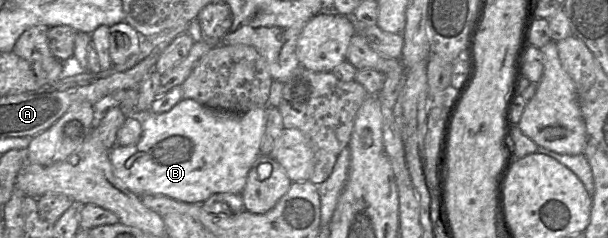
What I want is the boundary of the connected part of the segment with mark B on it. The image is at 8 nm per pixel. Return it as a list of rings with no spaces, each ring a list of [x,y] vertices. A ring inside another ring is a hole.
[[[183,98],[168,112],[157,114],[151,110],[134,110],[132,118],[141,124],[142,136],[134,145],[116,144],[110,150],[114,174],[138,196],[162,195],[186,203],[202,204],[216,193],[242,193],[248,173],[261,153],[260,145],[266,127],[266,107],[233,112],[212,109],[195,100]]]

